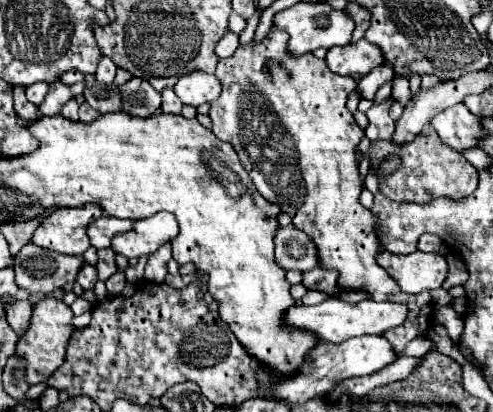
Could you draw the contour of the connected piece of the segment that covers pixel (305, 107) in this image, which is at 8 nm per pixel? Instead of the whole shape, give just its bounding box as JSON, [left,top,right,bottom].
[209,27,433,357]

